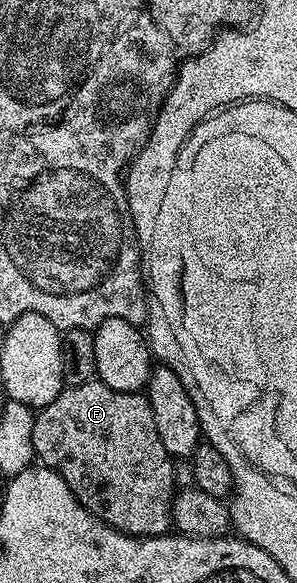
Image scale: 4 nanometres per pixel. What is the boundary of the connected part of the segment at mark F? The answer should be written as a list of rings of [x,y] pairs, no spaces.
[[[98,380],[68,386],[59,393],[57,400],[36,413],[33,448],[36,459],[58,472],[61,480],[69,484],[73,496],[77,496],[83,507],[107,526],[123,534],[132,534],[134,538],[156,538],[172,529],[171,502],[177,493],[176,463],[165,452],[161,436],[157,436],[153,408],[146,393],[117,392]]]

